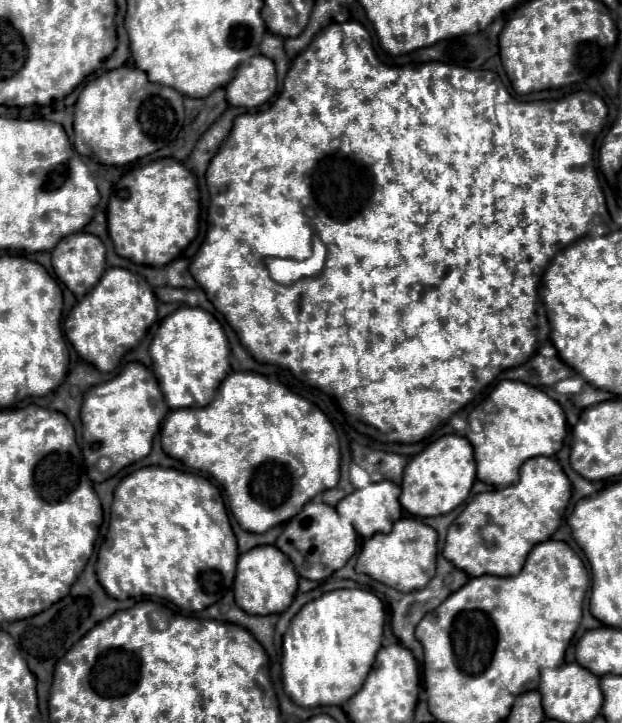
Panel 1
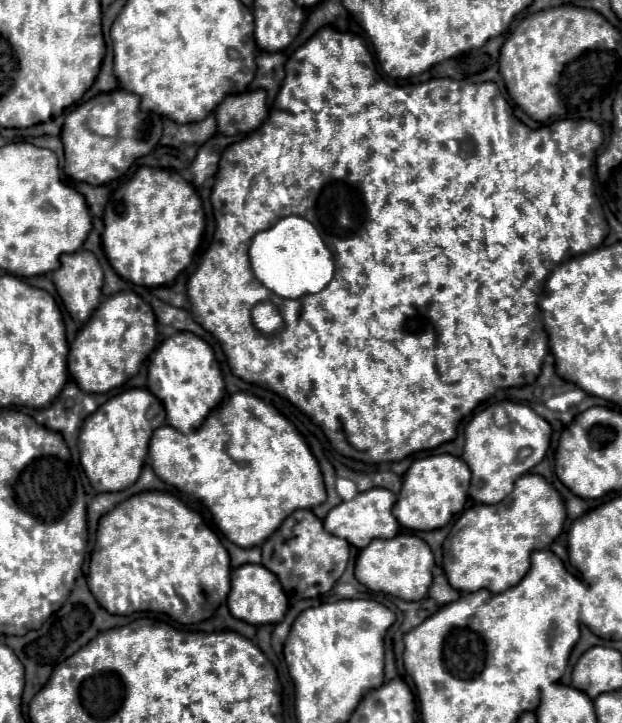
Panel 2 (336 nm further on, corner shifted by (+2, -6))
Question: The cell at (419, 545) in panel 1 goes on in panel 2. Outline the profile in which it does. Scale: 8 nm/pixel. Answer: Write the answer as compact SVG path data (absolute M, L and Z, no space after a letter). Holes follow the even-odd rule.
M397 534L389 540L373 540L367 548L361 550L355 566L357 580L373 592L393 594L403 600L421 600L425 598L431 580L433 580L433 552L425 540L415 534Z

